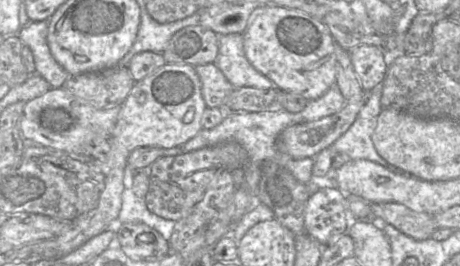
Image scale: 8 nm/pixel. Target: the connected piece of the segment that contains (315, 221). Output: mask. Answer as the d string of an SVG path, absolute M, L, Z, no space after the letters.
M338 188L317 189L306 202L305 232L322 247L346 235L356 221L349 212L346 194Z

